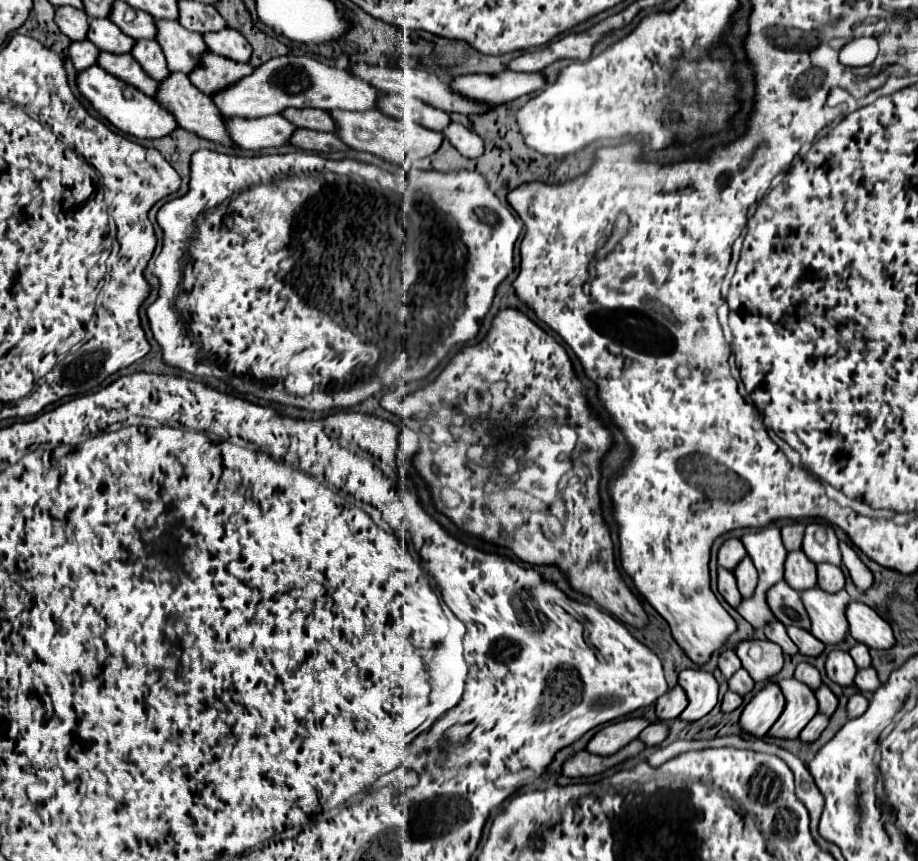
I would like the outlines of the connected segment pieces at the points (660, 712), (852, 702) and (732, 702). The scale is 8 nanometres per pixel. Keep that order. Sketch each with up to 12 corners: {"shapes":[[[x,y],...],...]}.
{"shapes":[[[675,685],[657,699],[661,721],[677,719],[687,707],[687,695]],[[861,693],[847,703],[849,719],[861,717],[869,707]],[[727,691],[721,703],[725,713],[735,711],[743,703],[741,695]]]}

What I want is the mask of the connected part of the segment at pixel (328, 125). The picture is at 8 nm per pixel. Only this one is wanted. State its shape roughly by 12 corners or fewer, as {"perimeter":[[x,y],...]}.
{"perimeter":[[287,109],[283,117],[301,129],[337,131],[333,117],[319,109]]}

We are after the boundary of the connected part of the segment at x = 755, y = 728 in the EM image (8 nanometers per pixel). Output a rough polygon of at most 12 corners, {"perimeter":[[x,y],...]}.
{"perimeter":[[769,683],[745,705],[743,731],[763,737],[785,709],[779,685]]}

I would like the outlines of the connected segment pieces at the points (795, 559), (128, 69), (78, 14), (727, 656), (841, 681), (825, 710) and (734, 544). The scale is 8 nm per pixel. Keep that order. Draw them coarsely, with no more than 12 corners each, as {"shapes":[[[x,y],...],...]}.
{"shapes":[[[803,551],[787,555],[785,581],[795,591],[817,587],[815,563]],[[101,53],[99,67],[135,85],[149,97],[159,81],[147,77],[129,53],[115,57]],[[71,7],[55,21],[71,41],[87,39],[89,17]],[[733,649],[719,655],[719,671],[729,679],[741,669]],[[833,649],[825,671],[841,687],[853,685],[857,667],[847,651]],[[827,685],[815,691],[819,713],[831,717],[837,709],[837,697]],[[727,539],[717,559],[733,571],[747,553],[739,539]]]}

